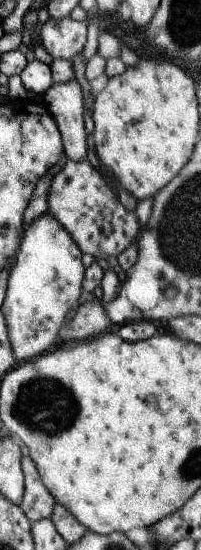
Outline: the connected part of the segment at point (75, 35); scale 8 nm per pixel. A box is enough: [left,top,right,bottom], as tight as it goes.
[39,17,87,59]

